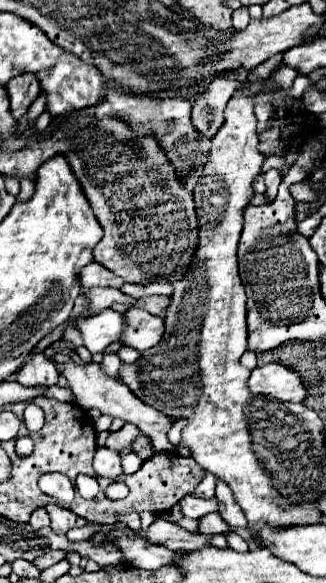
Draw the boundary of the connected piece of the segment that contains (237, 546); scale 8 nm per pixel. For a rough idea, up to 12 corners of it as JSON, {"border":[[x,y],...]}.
{"border":[[237,533],[227,535],[227,545],[233,551],[245,553],[249,545]]}

